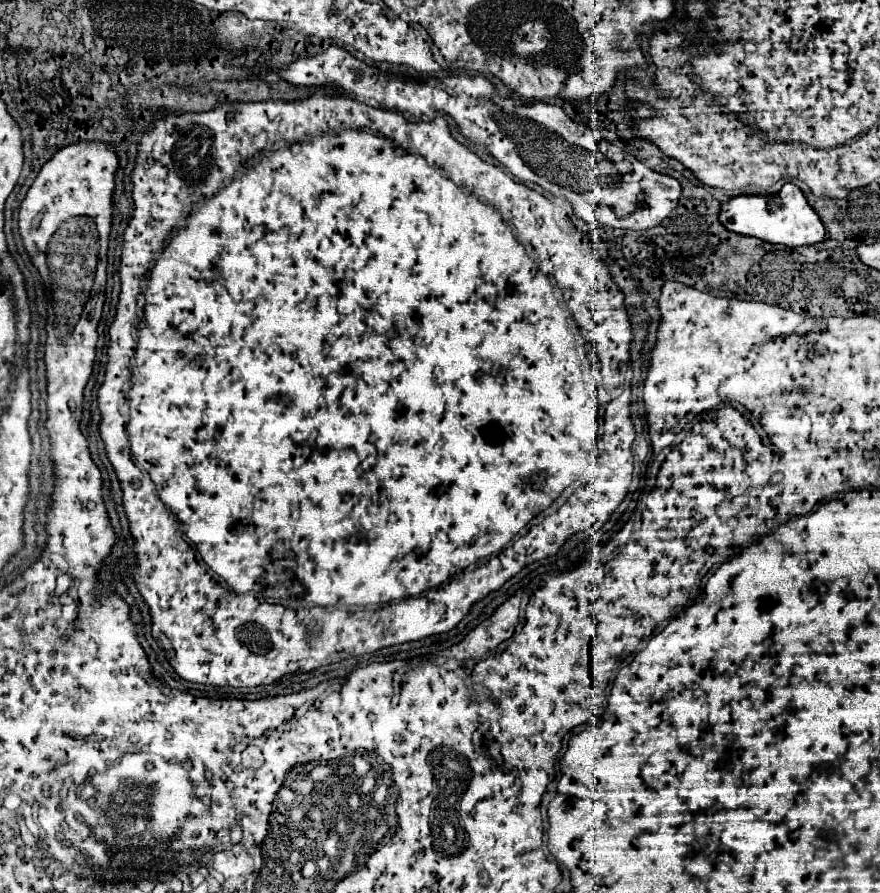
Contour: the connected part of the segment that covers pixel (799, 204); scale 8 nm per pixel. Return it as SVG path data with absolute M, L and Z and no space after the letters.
M785 184L777 194L767 196L753 196L753 194L733 196L731 200L721 204L719 220L729 232L753 236L771 244L797 248L825 240L825 226L821 224L817 212L807 204L803 192L795 184Z

